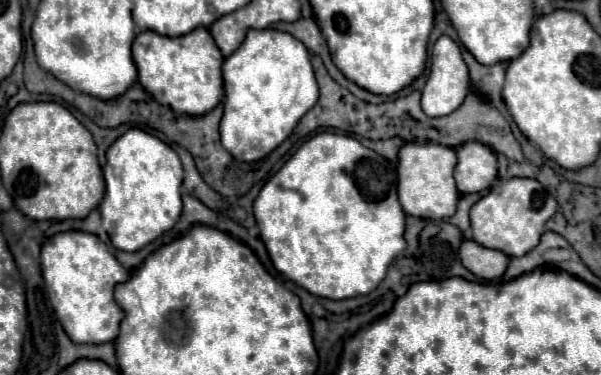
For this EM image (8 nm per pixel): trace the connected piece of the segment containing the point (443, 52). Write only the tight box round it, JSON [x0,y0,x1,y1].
[421,36,469,116]

